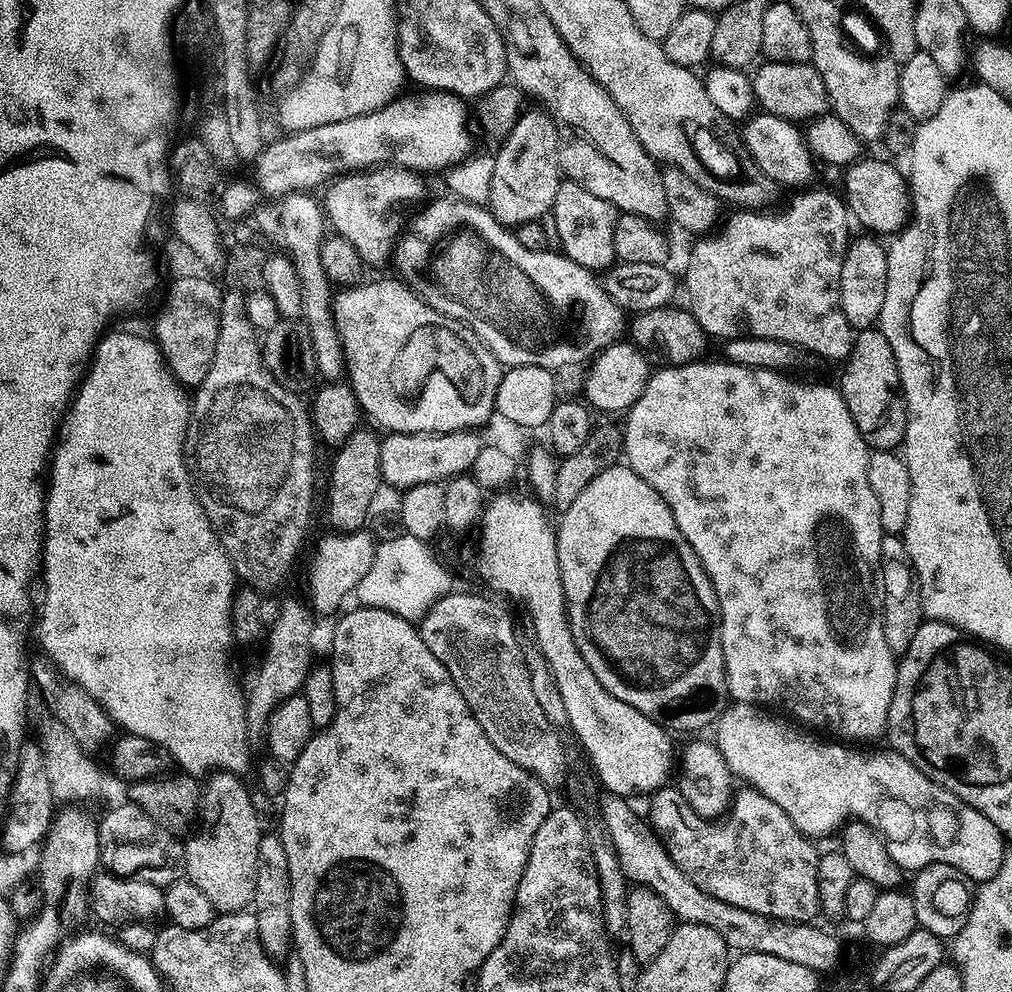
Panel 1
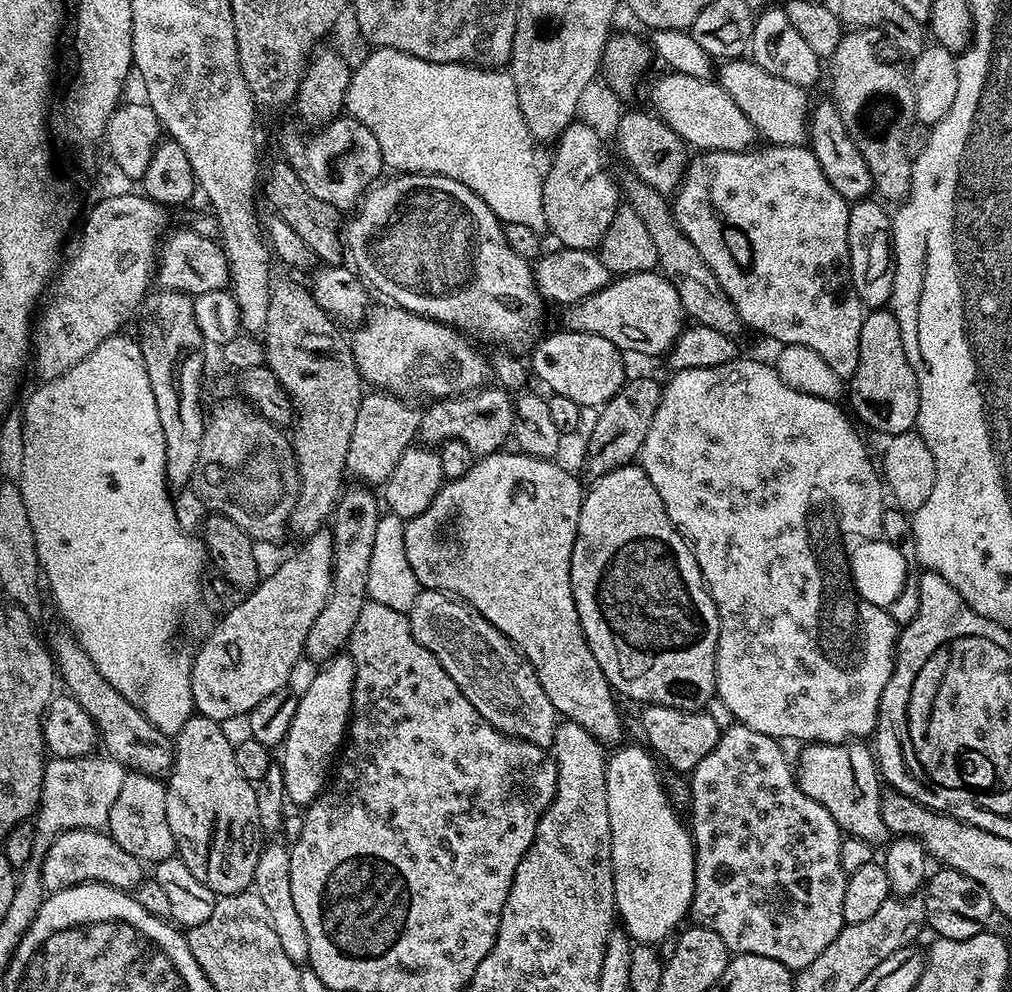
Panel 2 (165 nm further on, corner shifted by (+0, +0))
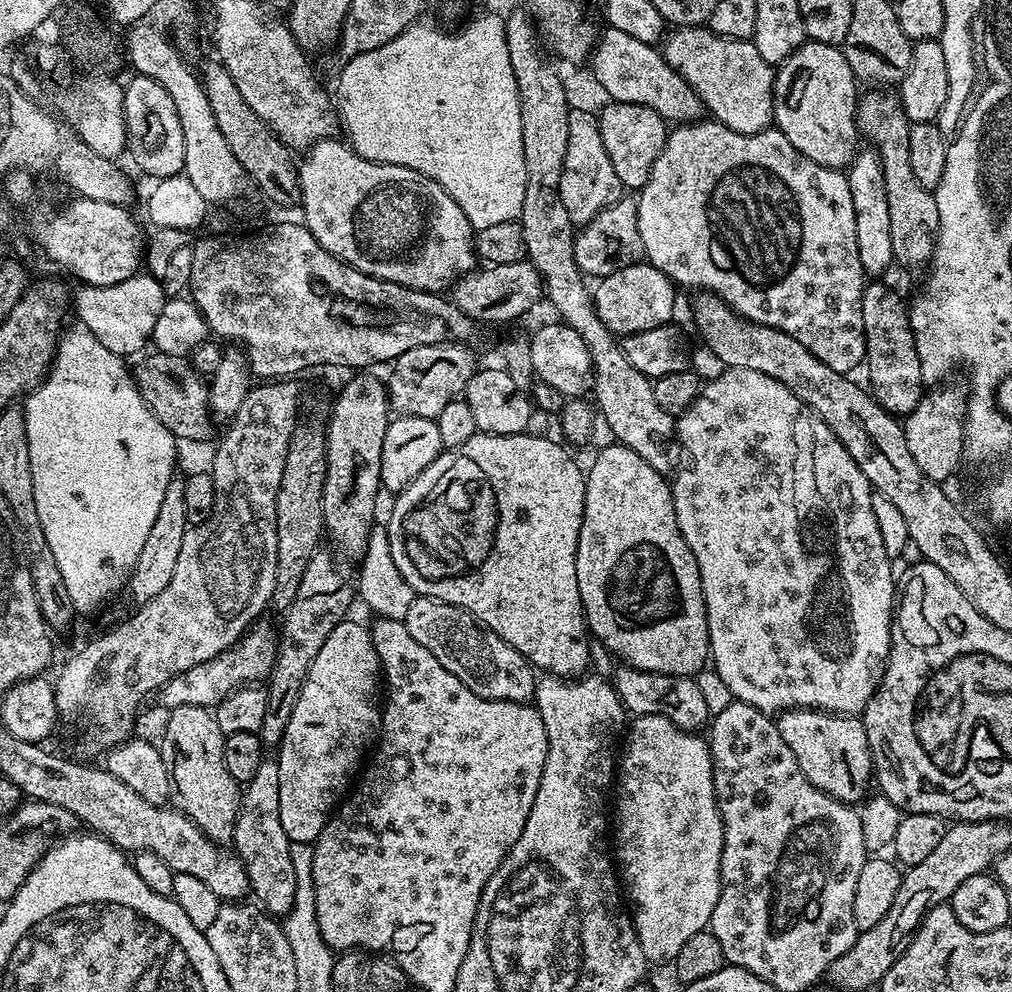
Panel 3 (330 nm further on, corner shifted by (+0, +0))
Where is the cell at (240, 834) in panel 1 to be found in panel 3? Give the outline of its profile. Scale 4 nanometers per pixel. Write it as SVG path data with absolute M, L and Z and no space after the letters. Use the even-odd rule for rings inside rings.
M178 706L167 716L164 737L158 740L158 744L172 787L171 807L190 818L217 844L227 845L234 834L242 788L230 778L226 762L222 762L224 732L218 730L215 715L206 708Z

